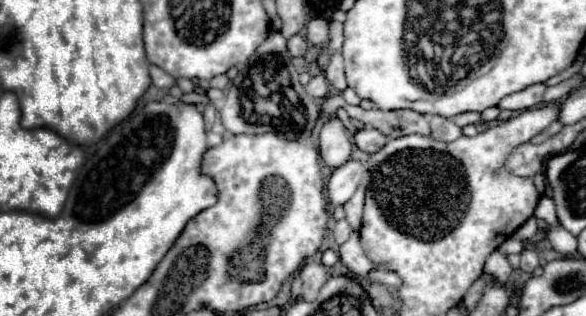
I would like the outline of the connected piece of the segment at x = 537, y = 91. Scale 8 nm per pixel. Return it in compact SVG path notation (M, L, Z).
M530 85L514 95L508 95L504 97L498 107L500 109L512 109L512 111L524 111L524 109L530 109L534 105L540 105L542 103L542 93L544 93L546 85Z

